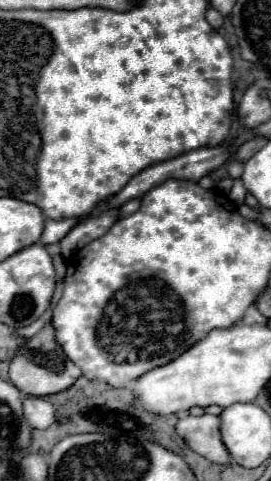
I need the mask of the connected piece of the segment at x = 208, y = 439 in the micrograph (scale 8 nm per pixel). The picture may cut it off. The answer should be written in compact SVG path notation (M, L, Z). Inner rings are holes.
M187 415L177 421L177 435L205 459L215 465L229 465L231 457L221 441L221 419L215 415Z

